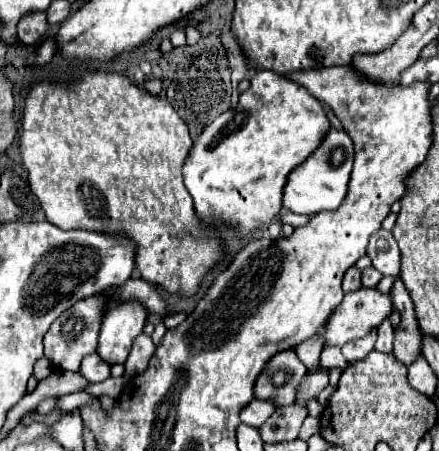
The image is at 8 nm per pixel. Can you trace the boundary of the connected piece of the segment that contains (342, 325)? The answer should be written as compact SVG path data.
M360 288L360 290L348 292L344 296L344 300L334 308L330 318L318 328L316 334L326 340L324 346L344 346L346 342L368 334L370 328L378 328L390 312L392 312L392 302L390 302L388 294L382 294L376 288Z

